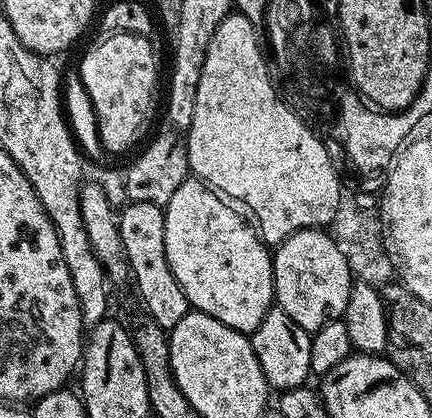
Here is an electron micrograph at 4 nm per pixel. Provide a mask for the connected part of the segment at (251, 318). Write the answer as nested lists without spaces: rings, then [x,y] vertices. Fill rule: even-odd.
[[[187,178],[164,206],[164,250],[193,311],[208,314],[237,332],[252,334],[275,303],[274,262],[271,249],[246,225],[247,217],[229,206],[234,207],[213,188],[197,178]]]

